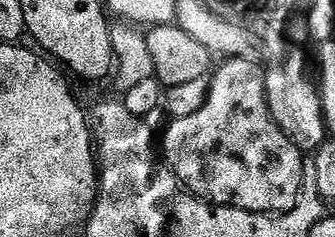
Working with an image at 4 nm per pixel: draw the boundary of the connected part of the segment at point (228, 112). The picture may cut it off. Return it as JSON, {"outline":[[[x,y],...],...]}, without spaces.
{"outline":[[[249,56],[244,57],[227,57],[221,62],[222,65],[213,70],[210,77],[210,90],[208,91],[208,99],[204,103],[204,107],[200,107],[200,111],[196,111],[196,115],[187,115],[184,119],[173,119],[169,122],[170,126],[166,129],[166,134],[160,137],[160,157],[167,169],[174,174],[174,177],[180,182],[186,192],[193,193],[200,201],[205,201],[207,205],[223,205],[224,207],[232,207],[240,211],[248,211],[249,213],[264,213],[267,215],[277,215],[279,213],[290,213],[298,202],[298,197],[302,194],[302,167],[304,164],[303,150],[297,149],[288,139],[288,135],[284,135],[284,131],[280,131],[280,127],[276,123],[276,119],[272,119],[272,111],[268,107],[268,99],[266,98],[266,75],[263,66],[257,65],[256,62],[250,61]]]}

